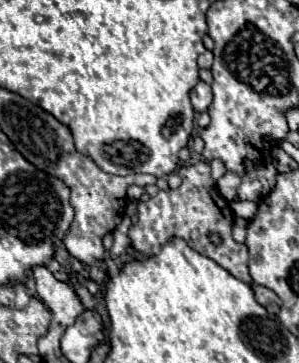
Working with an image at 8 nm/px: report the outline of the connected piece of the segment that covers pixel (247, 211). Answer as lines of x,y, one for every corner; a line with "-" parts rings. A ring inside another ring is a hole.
233,201
233,203
231,203
231,209
233,209
233,213
235,213
237,217
247,219
247,221
257,213
257,205
251,203
251,201

